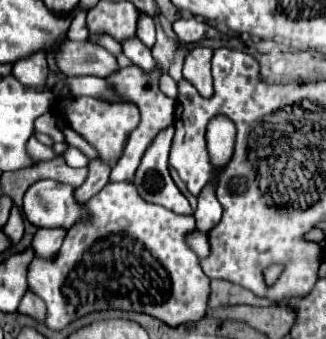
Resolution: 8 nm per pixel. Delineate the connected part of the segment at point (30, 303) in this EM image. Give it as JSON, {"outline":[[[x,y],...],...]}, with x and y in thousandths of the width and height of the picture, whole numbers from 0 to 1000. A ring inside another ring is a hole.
{"outline":[[[86,858],[80,876],[61,888],[55,923],[86,929],[86,935],[135,953],[135,941],[141,941],[141,900],[135,900],[135,888],[123,888],[98,858]]]}

